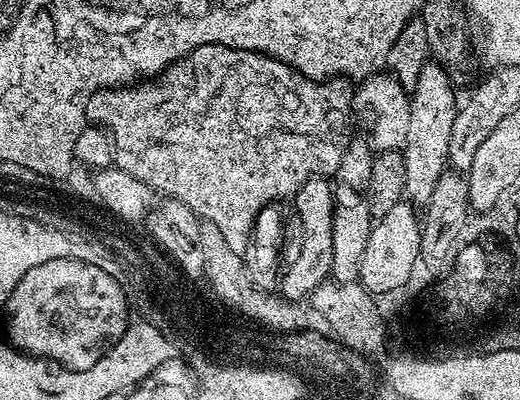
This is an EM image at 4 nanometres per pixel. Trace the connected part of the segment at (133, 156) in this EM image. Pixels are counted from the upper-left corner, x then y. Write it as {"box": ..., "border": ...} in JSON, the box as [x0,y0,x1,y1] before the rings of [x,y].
{"box":[111,44,354,255],"border":[[[203,44],[179,61],[174,62],[165,71],[163,81],[165,81],[165,87],[161,90],[161,99],[158,100],[157,106],[149,106],[146,110],[137,106],[133,110],[134,116],[142,118],[145,122],[117,122],[114,124],[113,130],[111,129],[113,162],[118,169],[145,182],[154,191],[161,194],[163,192],[162,195],[168,196],[170,199],[181,201],[187,208],[193,210],[199,219],[215,224],[215,228],[219,228],[219,232],[223,232],[223,240],[227,240],[227,245],[236,254],[244,255],[249,246],[249,234],[253,231],[253,221],[259,216],[259,212],[264,206],[280,203],[280,198],[292,199],[308,178],[336,175],[339,164],[345,155],[347,145],[345,129],[349,126],[349,108],[351,109],[354,96],[354,91],[349,90],[350,83],[344,77],[338,76],[328,80],[304,78],[286,62],[272,58],[270,54],[258,54],[256,50],[236,50],[230,46]]]}

